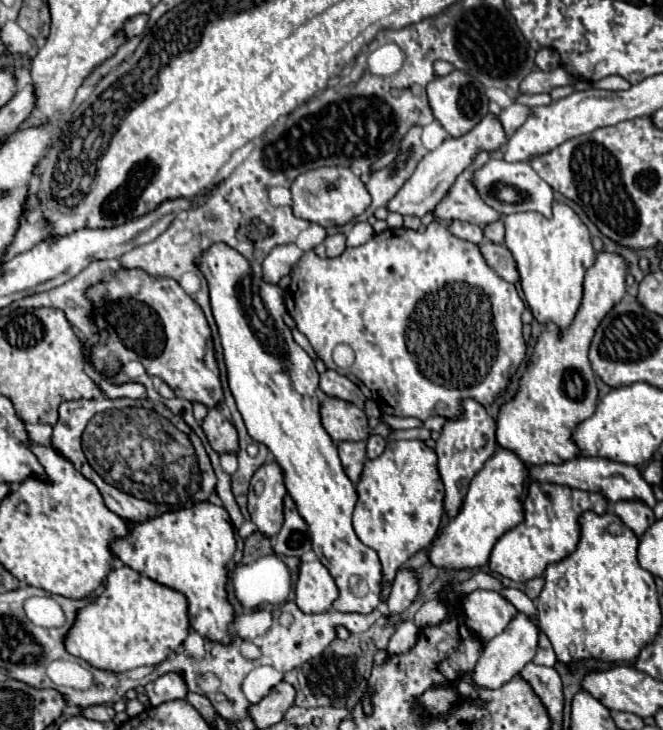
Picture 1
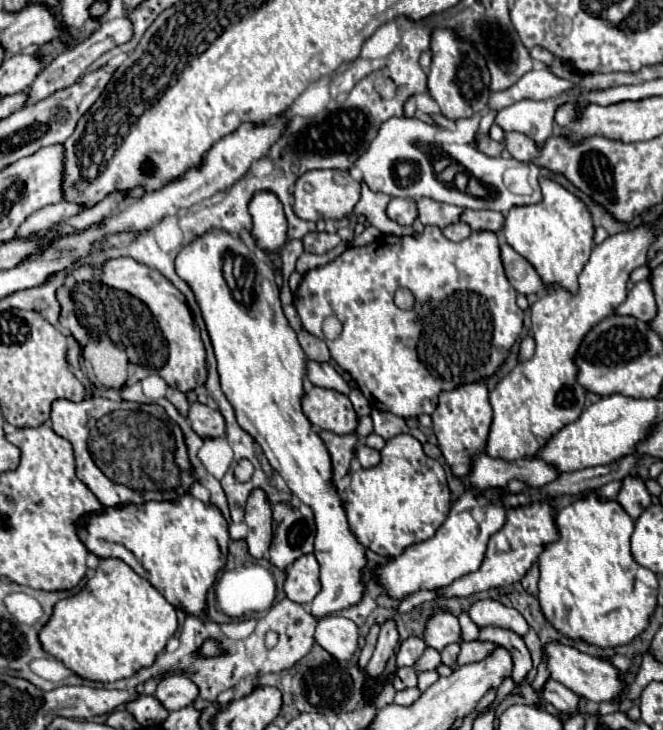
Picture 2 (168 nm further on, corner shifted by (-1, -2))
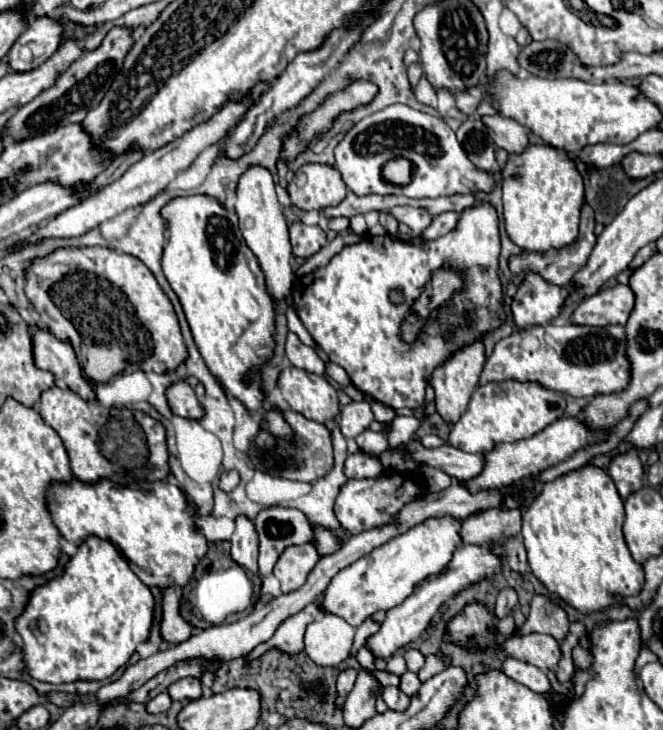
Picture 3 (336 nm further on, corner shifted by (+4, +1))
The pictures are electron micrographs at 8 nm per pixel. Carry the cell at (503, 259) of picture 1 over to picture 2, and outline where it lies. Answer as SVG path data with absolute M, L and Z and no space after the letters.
M506 242L500 244L500 254L502 254L502 264L508 276L508 282L514 286L516 292L528 296L528 294L546 294L544 284L540 282L536 270L528 260L524 260L516 250L512 250Z

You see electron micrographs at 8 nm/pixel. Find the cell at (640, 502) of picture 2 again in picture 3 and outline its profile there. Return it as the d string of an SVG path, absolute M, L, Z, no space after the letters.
M627 451L627 455L615 455L607 471L617 485L621 499L627 499L633 491L641 489L643 485L643 465L639 461L637 451Z

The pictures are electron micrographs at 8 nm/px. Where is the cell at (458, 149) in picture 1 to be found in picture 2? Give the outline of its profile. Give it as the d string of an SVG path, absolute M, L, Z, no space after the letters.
M392 198L388 208L386 208L386 214L396 220L398 224L406 224L410 226L418 214L416 214L416 200L412 198Z

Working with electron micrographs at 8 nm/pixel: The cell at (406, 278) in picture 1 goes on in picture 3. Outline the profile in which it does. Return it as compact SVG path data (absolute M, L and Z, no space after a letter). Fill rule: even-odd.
M477 201L473 207L461 213L455 231L449 231L447 235L435 241L419 239L417 243L405 243L389 235L381 235L381 237L367 235L361 243L343 247L343 251L337 253L329 261L329 265L313 271L311 275L303 275L295 281L293 285L295 309L305 329L311 333L311 337L323 349L329 361L341 365L347 371L351 383L361 393L367 393L379 403L393 407L393 409L401 409L401 407L417 409L425 401L425 387L427 387L427 381L433 369L441 365L443 361L447 361L451 353L483 337L487 331L495 329L505 319L503 301L501 301L503 285L497 275L499 251L501 251L501 245L499 245L497 211L491 203ZM441 265L449 265L449 267L463 271L465 289L461 293L455 293L447 307L441 307L439 311L431 315L431 323L427 323L425 333L421 333L415 345L407 345L399 337L401 321L405 313L409 311L409 307L413 305L413 301L419 297L423 285L431 279L431 273L439 269ZM393 289L403 295L403 303L391 301L389 295Z

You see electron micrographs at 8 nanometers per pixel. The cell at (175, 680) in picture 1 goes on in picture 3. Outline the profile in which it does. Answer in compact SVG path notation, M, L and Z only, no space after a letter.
M185 677L185 679L175 681L167 691L173 701L197 699L197 697L201 697L201 681L195 677Z

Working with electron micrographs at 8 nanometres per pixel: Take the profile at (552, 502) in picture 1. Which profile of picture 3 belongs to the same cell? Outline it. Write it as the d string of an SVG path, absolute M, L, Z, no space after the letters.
M461 545L459 551L455 551L451 563L447 563L447 567L439 575L429 575L427 579L423 579L423 583L419 583L419 587L415 587L415 591L401 603L401 607L393 607L393 609L389 609L385 613L385 621L381 623L379 631L365 641L365 649L369 649L371 655L377 657L377 659L387 659L397 649L409 647L427 629L431 617L437 613L437 609L441 607L441 603L445 603L447 599L455 597L459 591L463 591L471 583L481 581L487 575L499 573L501 565L503 565L503 559L497 557L497 555L493 555L489 545L483 545L483 547Z

